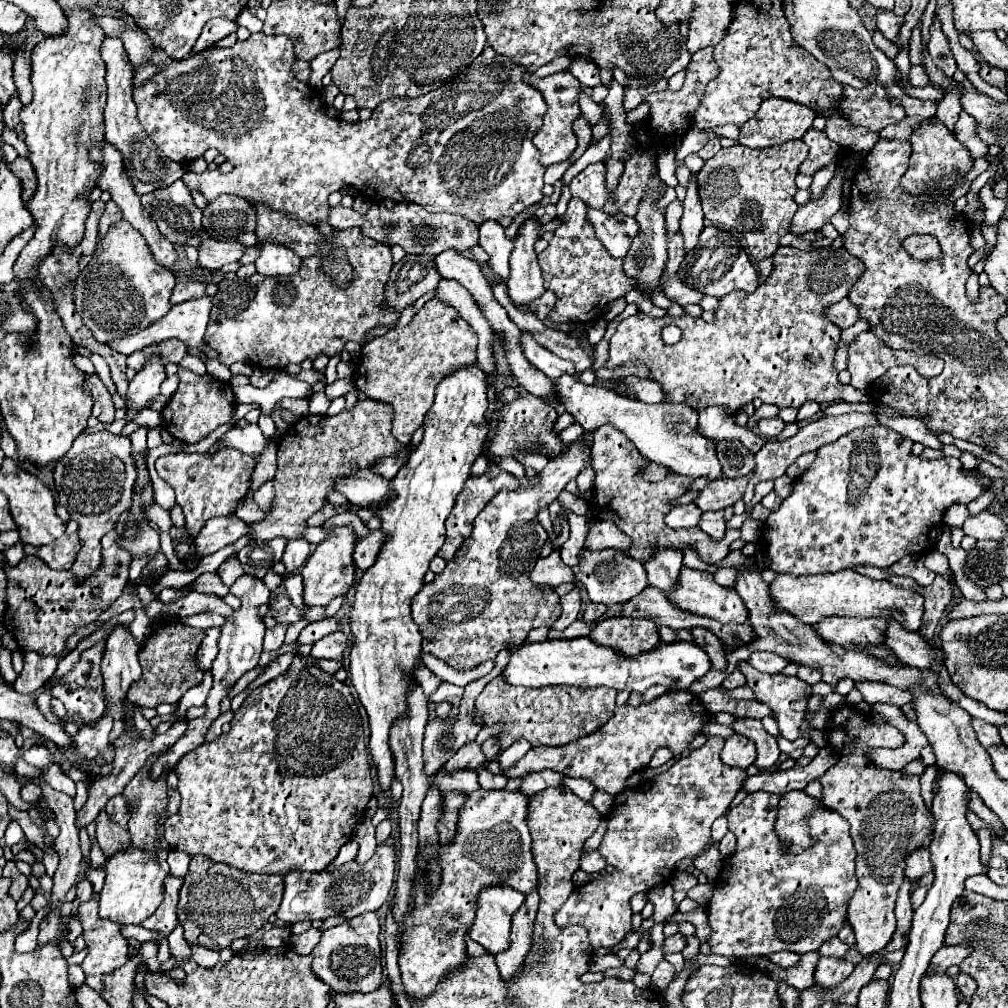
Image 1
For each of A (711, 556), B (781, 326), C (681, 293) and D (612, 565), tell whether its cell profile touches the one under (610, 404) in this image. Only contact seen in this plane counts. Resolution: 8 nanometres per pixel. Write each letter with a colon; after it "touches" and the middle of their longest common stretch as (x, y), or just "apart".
A: touches (624, 435)
B: touches (682, 404)
C: apart
D: apart

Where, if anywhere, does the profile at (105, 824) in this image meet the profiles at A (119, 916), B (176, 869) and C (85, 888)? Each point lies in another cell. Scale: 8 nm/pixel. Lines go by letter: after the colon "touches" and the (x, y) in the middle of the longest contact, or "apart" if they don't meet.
A: touches (120, 852)
B: apart
C: apart

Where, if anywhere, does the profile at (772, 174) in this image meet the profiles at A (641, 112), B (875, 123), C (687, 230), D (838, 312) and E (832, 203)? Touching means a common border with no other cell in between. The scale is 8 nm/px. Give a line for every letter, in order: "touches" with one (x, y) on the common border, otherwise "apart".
A: apart
B: apart
C: touches (699, 199)
D: apart
E: touches (792, 218)

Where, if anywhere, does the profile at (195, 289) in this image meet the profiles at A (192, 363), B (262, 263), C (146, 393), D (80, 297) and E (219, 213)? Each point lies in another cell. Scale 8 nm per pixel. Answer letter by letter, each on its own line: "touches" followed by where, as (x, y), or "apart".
A: apart
B: apart
C: apart
D: touches (171, 295)
E: apart

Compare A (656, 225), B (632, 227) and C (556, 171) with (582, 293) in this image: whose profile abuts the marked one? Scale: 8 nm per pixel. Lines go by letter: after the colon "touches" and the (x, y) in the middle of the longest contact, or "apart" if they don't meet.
A: touches (627, 273)
B: touches (599, 238)
C: apart

